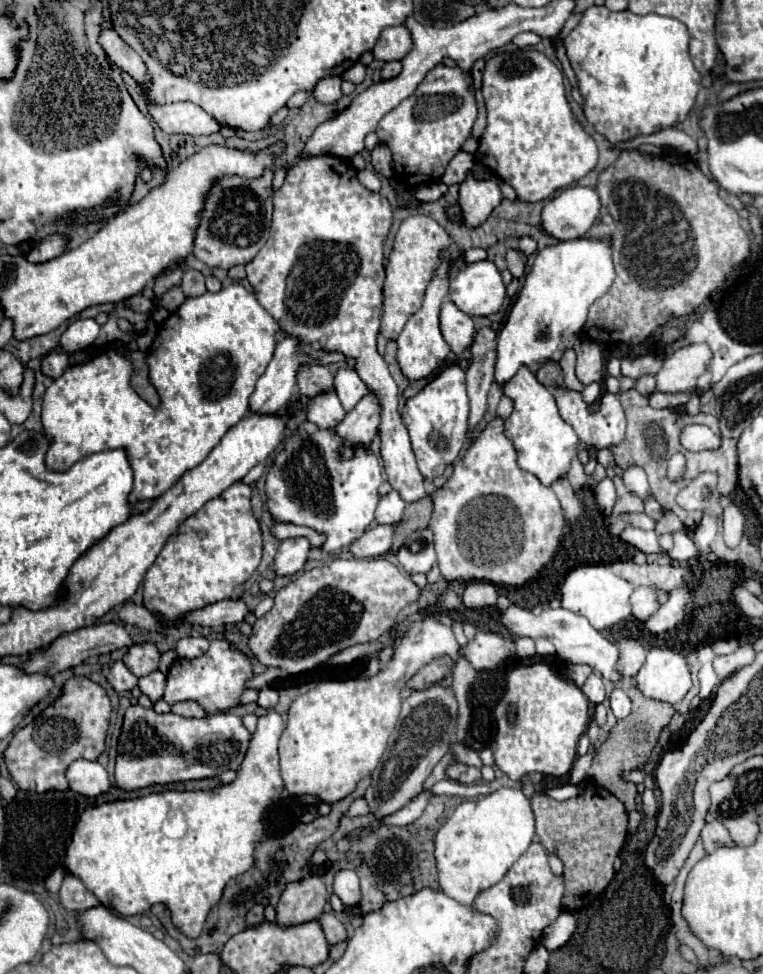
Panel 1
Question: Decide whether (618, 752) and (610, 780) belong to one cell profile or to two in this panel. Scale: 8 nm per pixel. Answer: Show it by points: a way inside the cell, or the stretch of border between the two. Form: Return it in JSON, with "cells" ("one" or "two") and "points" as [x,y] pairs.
{"cells":"one","points":[[611,766]]}

